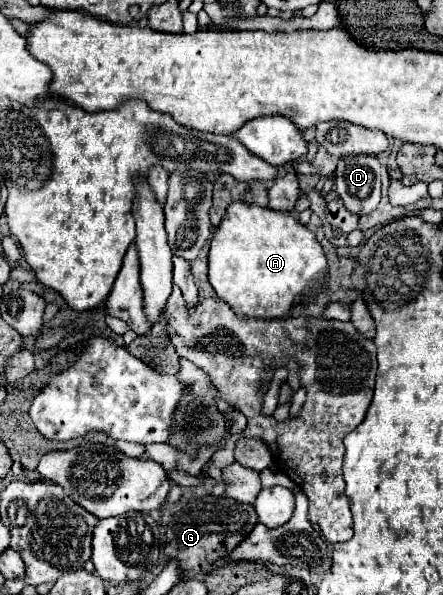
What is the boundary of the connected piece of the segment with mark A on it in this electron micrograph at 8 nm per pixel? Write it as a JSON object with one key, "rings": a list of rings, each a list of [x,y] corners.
{"rings":[[[232,202],[220,222],[220,226],[214,230],[214,236],[212,236],[212,242],[210,242],[210,252],[208,252],[208,280],[216,292],[218,298],[222,298],[224,302],[228,302],[236,314],[240,316],[250,316],[250,318],[280,318],[284,314],[290,312],[290,308],[304,296],[314,296],[314,290],[320,288],[318,282],[324,280],[326,276],[326,268],[328,268],[328,262],[326,262],[326,256],[324,256],[324,250],[322,246],[318,244],[316,236],[306,228],[302,226],[292,214],[280,214],[280,212],[274,212],[272,208],[260,208],[260,206],[252,206],[252,204],[244,204],[244,202]]]}

